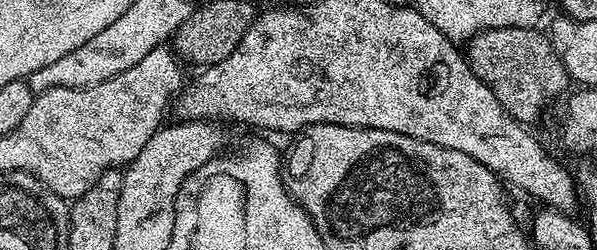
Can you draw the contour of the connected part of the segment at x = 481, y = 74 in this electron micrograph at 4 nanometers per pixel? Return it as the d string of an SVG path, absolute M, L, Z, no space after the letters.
M536 27L488 28L474 35L465 46L465 57L472 72L491 90L505 112L524 124L532 124L549 100L560 101L571 86L569 72L550 44L548 35L539 31Z

